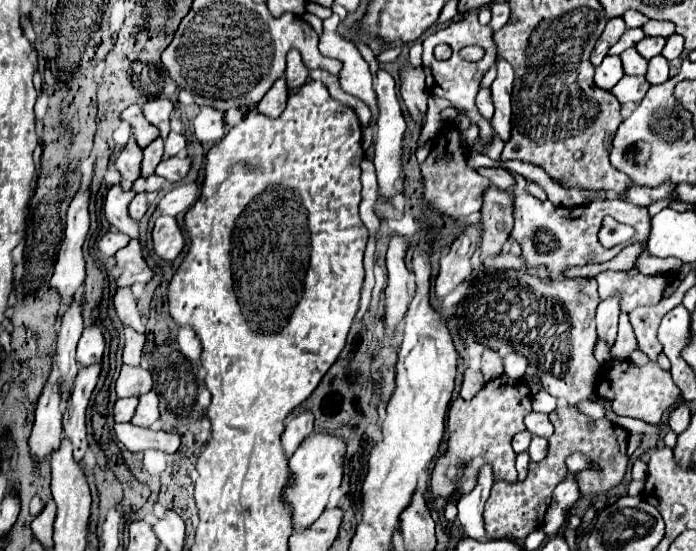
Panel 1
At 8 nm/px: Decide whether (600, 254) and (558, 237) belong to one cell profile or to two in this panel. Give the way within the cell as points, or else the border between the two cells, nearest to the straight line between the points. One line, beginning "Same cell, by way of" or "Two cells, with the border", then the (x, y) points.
Same cell, by way of (578, 243)

